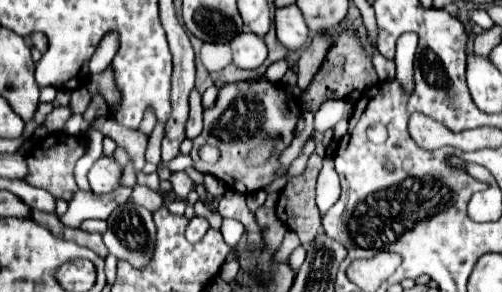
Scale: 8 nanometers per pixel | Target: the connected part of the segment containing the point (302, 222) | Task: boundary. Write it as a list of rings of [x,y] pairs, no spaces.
[[[311,154],[307,170],[285,184],[275,206],[279,220],[299,236],[303,246],[309,246],[321,232],[321,214],[315,204],[315,182],[321,160],[319,154]]]

